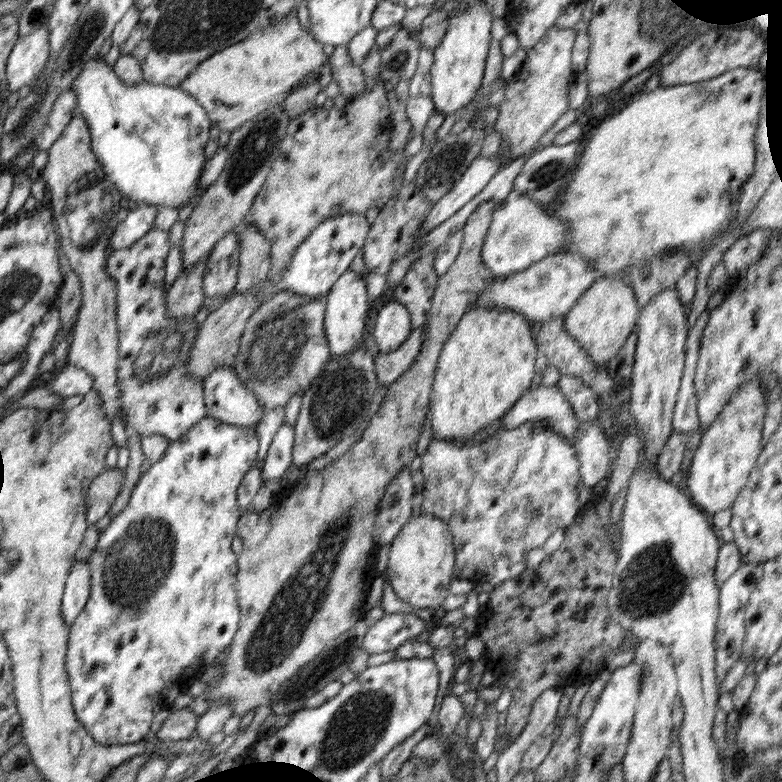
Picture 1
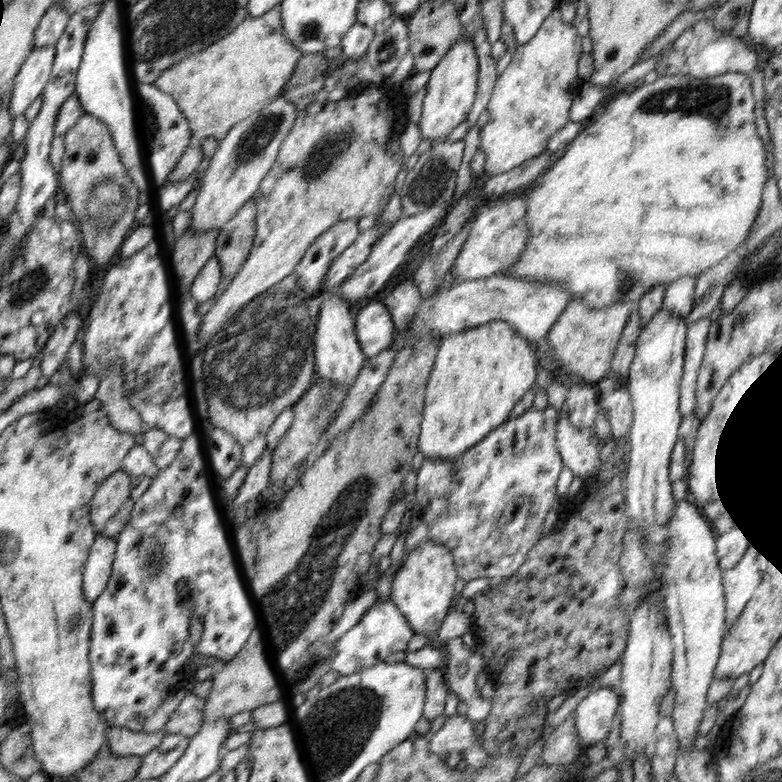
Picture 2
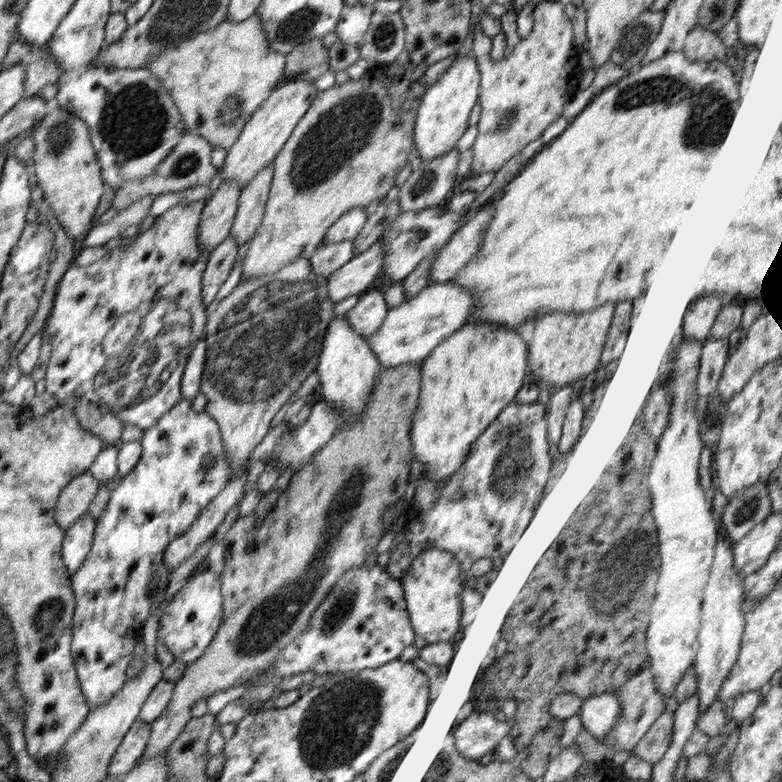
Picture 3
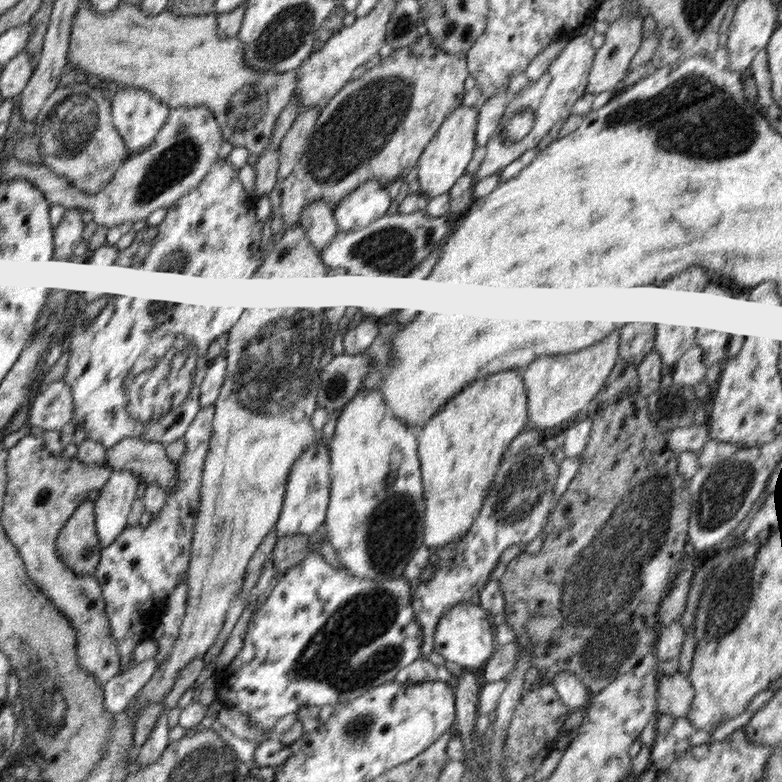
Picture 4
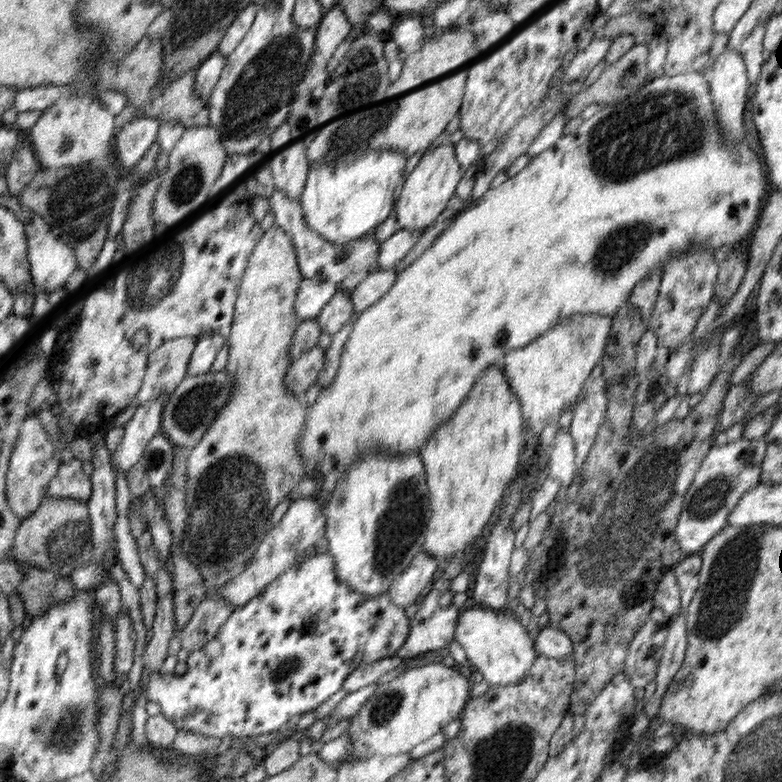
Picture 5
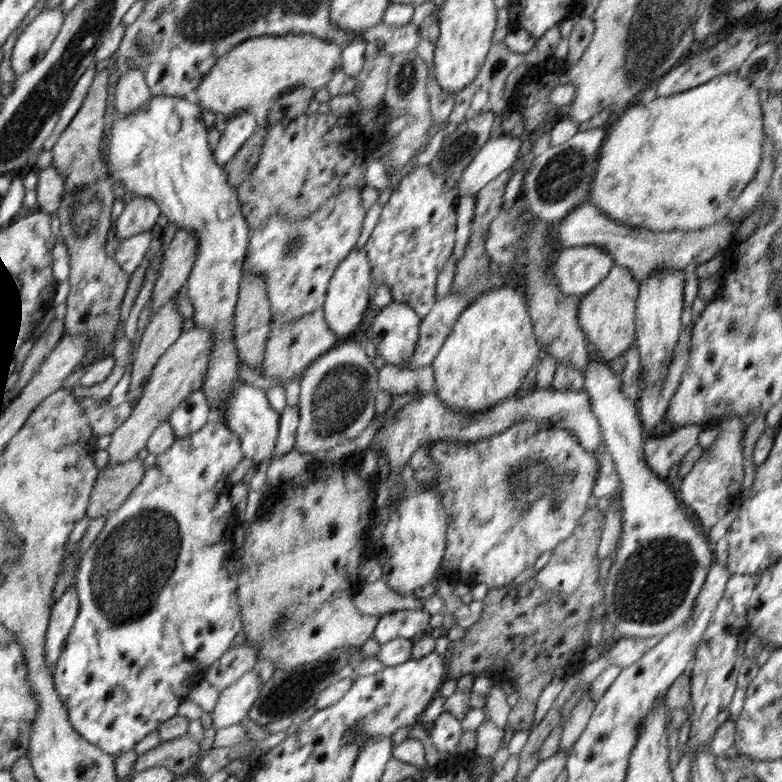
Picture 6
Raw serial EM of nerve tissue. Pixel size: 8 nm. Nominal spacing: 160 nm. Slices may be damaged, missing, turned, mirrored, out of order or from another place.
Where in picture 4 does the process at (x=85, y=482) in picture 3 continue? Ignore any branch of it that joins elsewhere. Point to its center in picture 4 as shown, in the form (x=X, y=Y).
(x=80, y=545)

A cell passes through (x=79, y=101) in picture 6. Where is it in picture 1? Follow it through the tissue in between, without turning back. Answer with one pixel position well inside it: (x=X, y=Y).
(x=62, y=114)

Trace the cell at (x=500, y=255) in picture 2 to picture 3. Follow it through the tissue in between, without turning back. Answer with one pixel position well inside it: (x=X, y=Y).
(x=452, y=259)

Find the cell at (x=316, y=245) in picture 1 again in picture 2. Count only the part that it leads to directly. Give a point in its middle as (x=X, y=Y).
(x=310, y=271)

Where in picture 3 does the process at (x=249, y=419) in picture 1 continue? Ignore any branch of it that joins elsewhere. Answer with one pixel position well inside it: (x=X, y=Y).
(x=191, y=385)

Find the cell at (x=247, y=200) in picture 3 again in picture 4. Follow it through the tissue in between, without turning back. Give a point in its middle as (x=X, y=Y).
(x=293, y=145)

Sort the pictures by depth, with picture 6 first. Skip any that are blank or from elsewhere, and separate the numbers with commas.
6, 1, 2, 3, 4, 5

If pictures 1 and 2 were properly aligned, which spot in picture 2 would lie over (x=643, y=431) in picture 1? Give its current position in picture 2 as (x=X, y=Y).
(x=639, y=432)

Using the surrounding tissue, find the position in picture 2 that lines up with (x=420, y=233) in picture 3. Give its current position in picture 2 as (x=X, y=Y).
(x=420, y=241)

